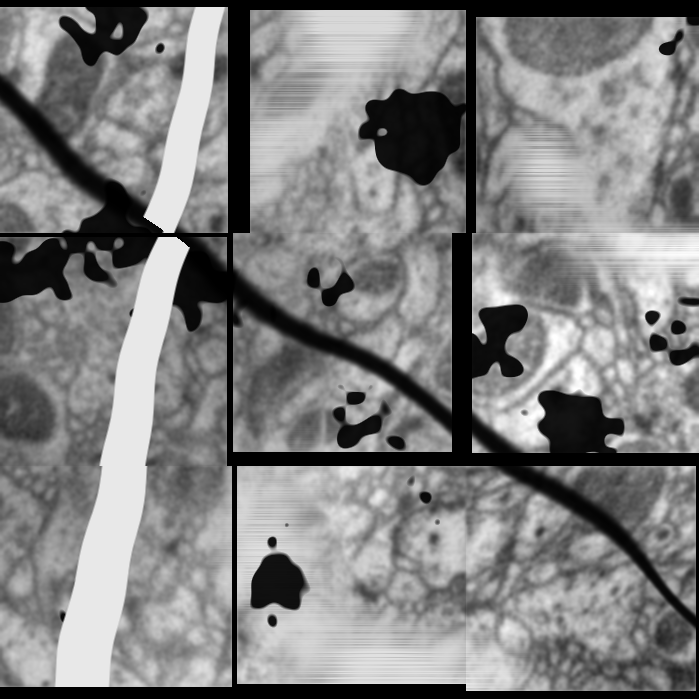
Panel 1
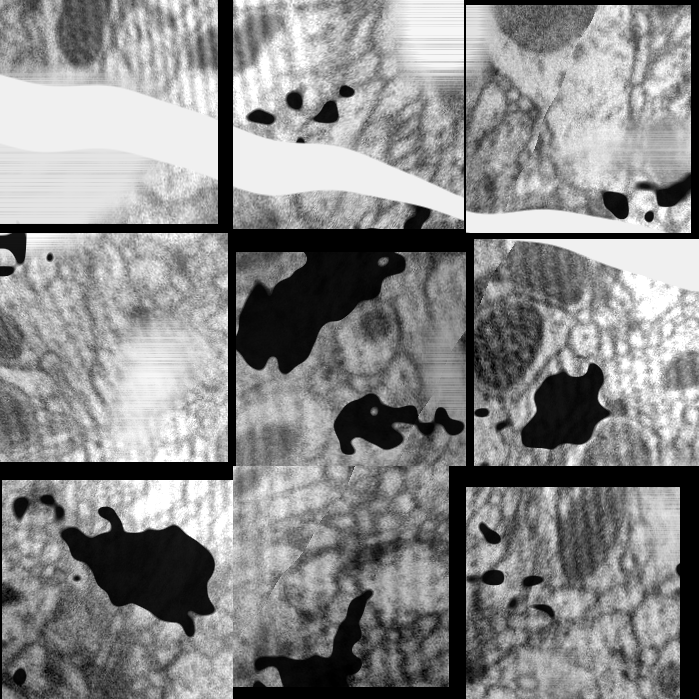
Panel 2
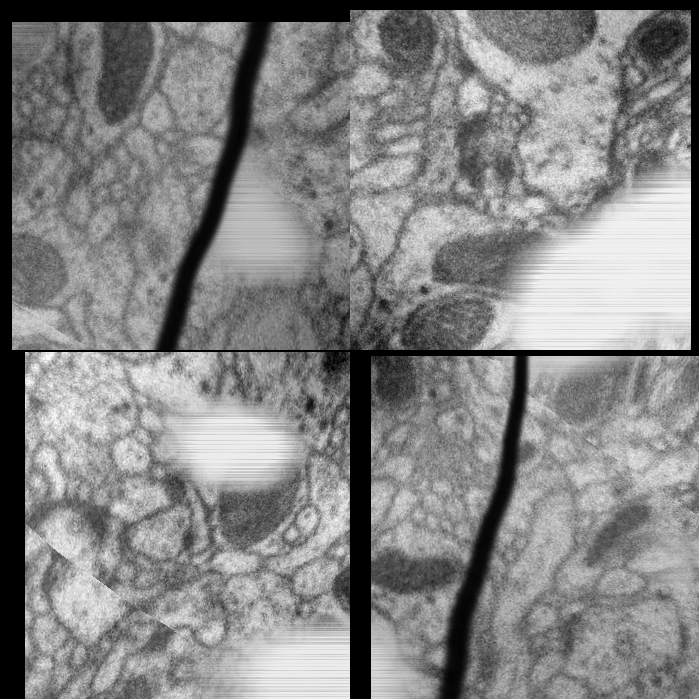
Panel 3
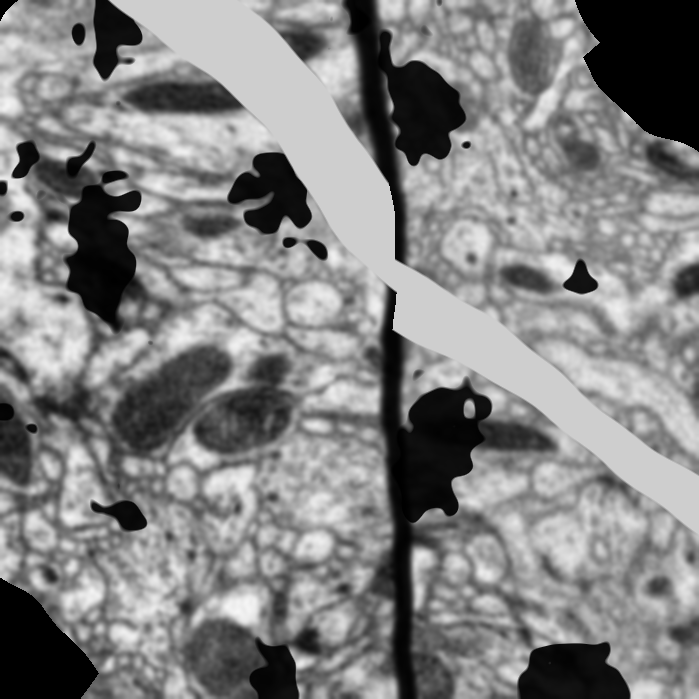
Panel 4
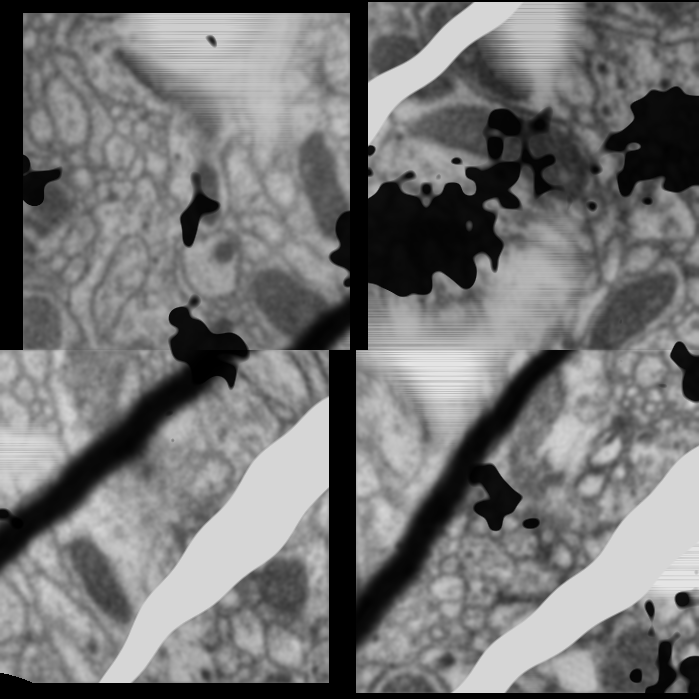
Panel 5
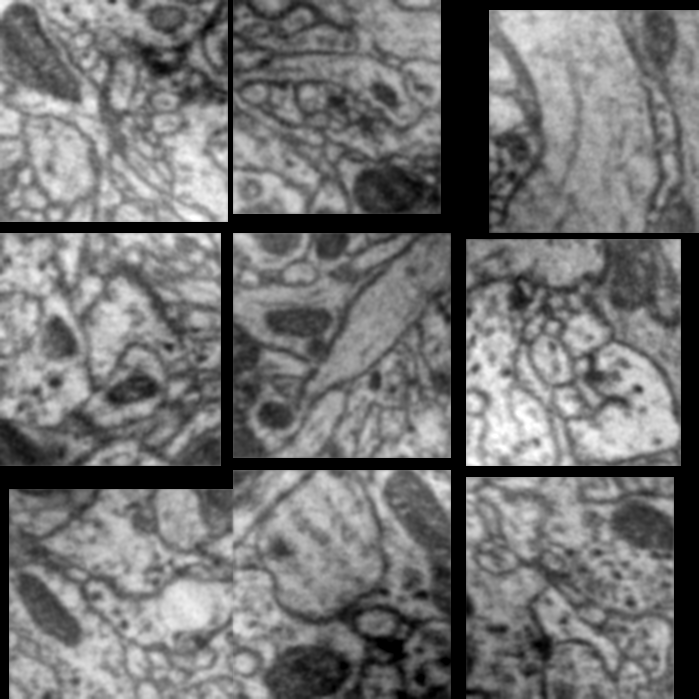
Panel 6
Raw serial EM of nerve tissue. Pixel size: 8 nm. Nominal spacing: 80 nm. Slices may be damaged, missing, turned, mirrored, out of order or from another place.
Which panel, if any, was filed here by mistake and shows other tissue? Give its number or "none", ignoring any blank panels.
6

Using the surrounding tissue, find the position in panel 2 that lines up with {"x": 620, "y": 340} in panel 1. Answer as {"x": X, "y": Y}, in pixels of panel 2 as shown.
{"x": 606, "y": 333}

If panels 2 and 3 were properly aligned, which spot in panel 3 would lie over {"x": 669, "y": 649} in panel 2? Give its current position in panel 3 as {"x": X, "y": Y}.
{"x": 319, "y": 604}

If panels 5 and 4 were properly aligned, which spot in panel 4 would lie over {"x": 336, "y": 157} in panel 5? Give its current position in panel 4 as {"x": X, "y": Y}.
{"x": 510, "y": 451}

